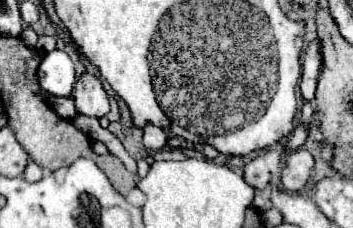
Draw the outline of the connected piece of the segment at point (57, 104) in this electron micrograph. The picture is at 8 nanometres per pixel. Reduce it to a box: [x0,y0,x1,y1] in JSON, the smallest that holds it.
[48,96,76,120]

